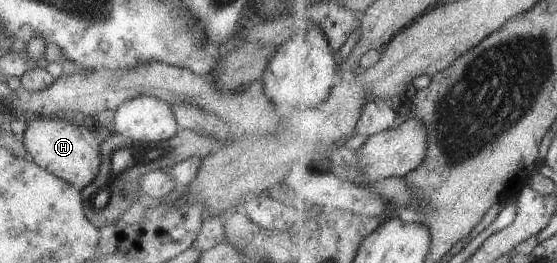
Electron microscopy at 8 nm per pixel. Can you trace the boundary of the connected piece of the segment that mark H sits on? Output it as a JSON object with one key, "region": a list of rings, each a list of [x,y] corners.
{"region":[[[36,117],[34,120],[26,124],[22,134],[22,143],[28,152],[32,163],[39,165],[42,169],[49,171],[52,175],[59,177],[62,181],[69,183],[80,191],[89,183],[94,181],[98,169],[100,169],[100,143],[96,141],[96,137],[92,135],[93,126],[90,122],[86,124],[72,124],[59,118],[42,118]]]}

